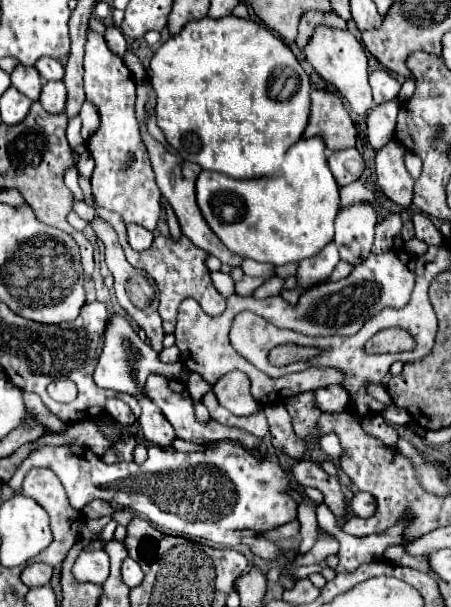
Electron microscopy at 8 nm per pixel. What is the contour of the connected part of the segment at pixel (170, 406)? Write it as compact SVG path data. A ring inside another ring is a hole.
M151 375L151 377L147 379L145 391L147 391L147 395L159 405L159 409L163 411L163 415L167 417L167 421L173 425L173 429L175 429L175 425L179 427L179 435L177 435L179 439L185 439L185 441L191 441L191 443L197 443L197 445L215 443L215 441L225 441L225 439L229 439L229 441L239 441L239 443L245 445L245 447L261 447L261 443L263 443L259 437L255 437L255 435L249 433L249 431L243 431L243 429L239 429L239 427L227 427L227 425L221 425L221 423L217 423L217 421L213 421L213 419L211 419L207 425L201 425L201 423L197 421L197 417L195 417L195 403L193 403L193 399L191 399L191 395L189 395L185 383L179 381L179 379L165 379L163 375Z

